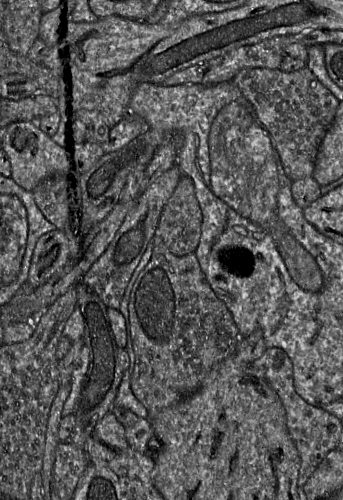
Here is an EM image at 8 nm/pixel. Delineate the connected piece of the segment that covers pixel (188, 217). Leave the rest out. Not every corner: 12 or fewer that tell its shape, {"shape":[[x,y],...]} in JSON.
{"shape":[[183,176],[152,243],[195,254],[202,221],[194,182]]}

